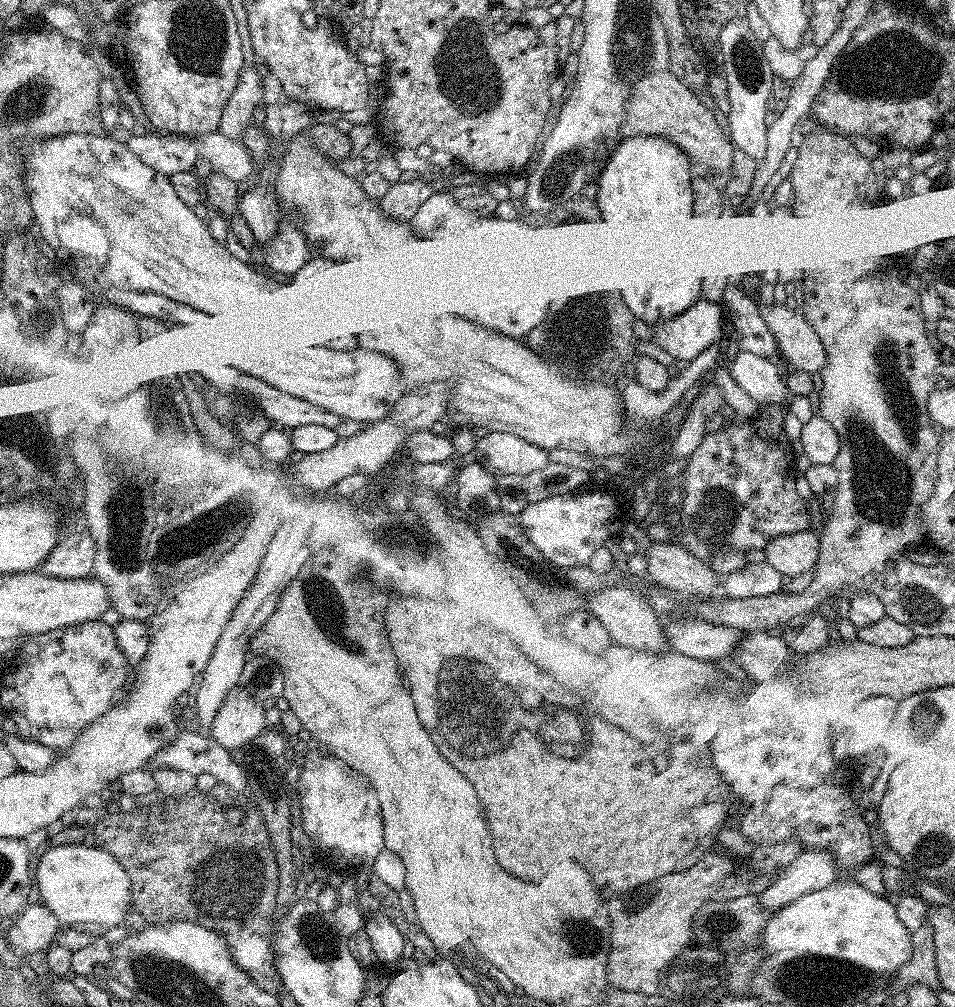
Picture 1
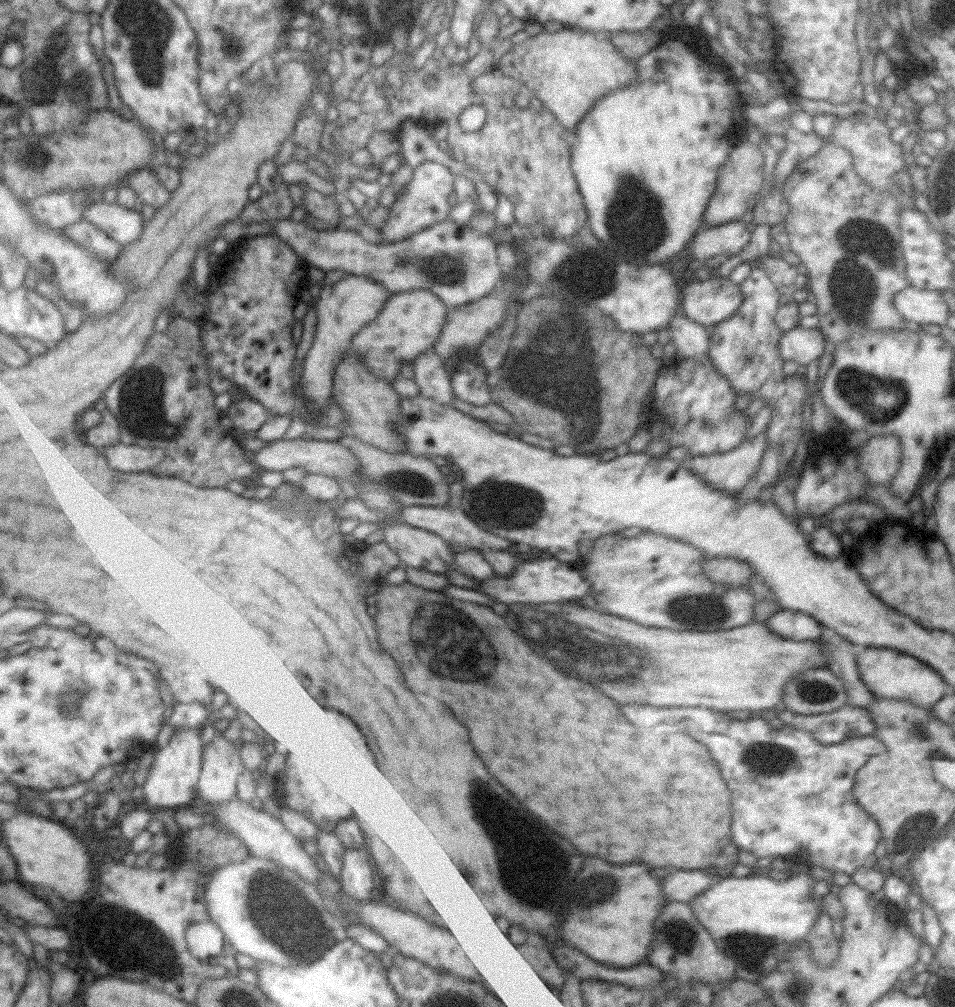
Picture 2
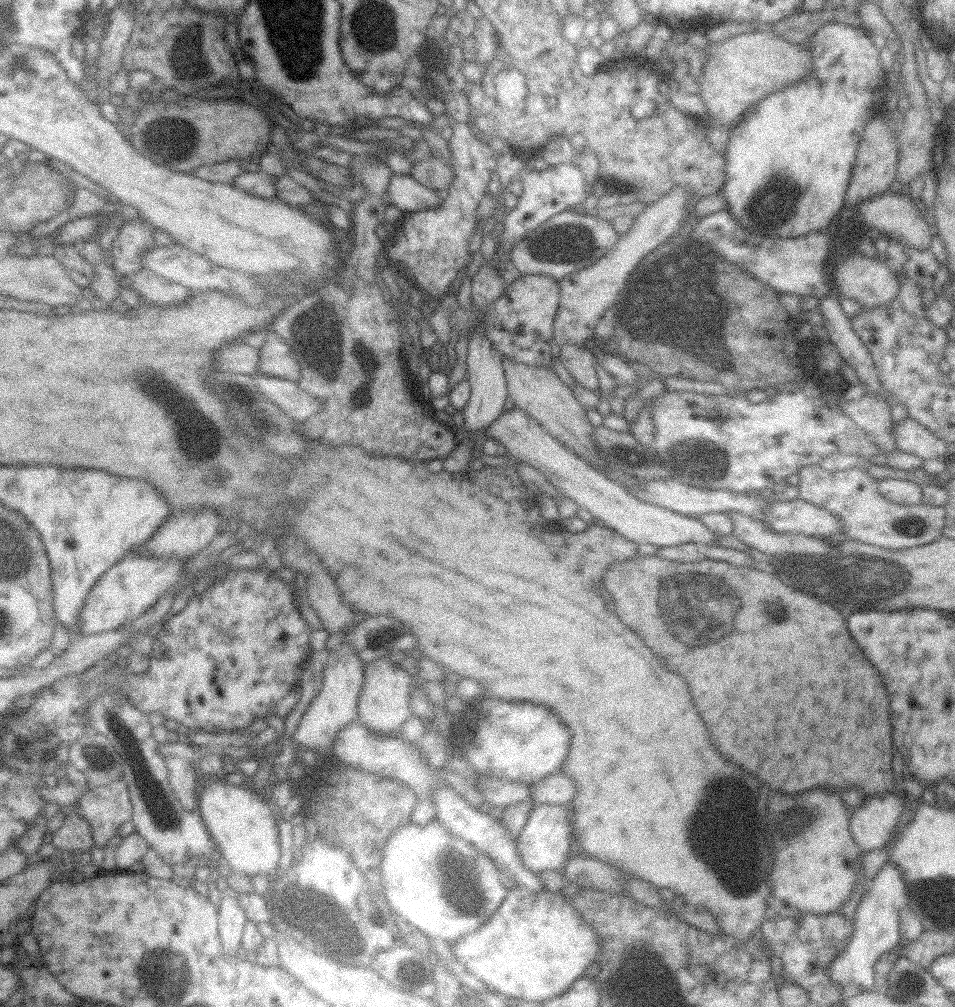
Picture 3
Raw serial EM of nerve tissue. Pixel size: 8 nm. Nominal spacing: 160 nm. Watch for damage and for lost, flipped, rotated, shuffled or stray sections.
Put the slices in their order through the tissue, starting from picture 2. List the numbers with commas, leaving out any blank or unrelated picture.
2, 3, 1

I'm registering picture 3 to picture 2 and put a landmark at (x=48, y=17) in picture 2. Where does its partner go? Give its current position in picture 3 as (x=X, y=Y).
(x=185, y=5)

